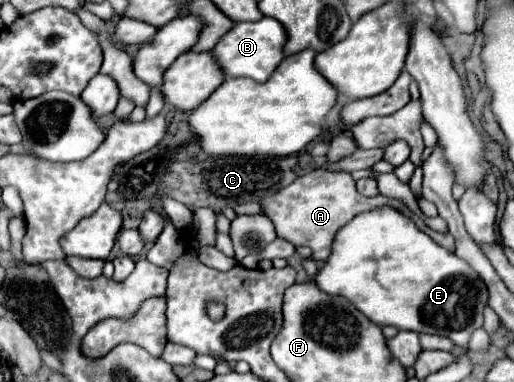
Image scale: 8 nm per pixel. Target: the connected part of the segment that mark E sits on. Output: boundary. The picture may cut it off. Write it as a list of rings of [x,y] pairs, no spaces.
[[[376,208],[350,220],[338,232],[332,254],[316,276],[316,284],[328,294],[340,294],[348,298],[358,310],[364,312],[366,318],[378,326],[390,324],[398,330],[446,336],[464,350],[472,332],[482,326],[484,308],[488,306],[488,288],[484,280],[470,268],[470,264],[466,264],[466,260],[458,258],[454,252],[448,252],[444,246],[436,244],[430,236],[418,230],[410,218],[394,212],[394,208]]]

